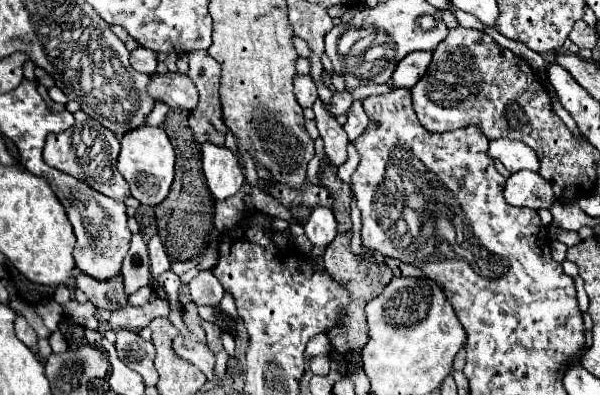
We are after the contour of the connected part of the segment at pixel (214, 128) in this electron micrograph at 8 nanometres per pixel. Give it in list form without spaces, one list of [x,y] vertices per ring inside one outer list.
[[[191,51],[189,55],[189,79],[199,91],[197,111],[189,113],[189,127],[199,143],[223,145],[227,127],[221,119],[219,103],[219,63],[207,55],[207,51]]]

